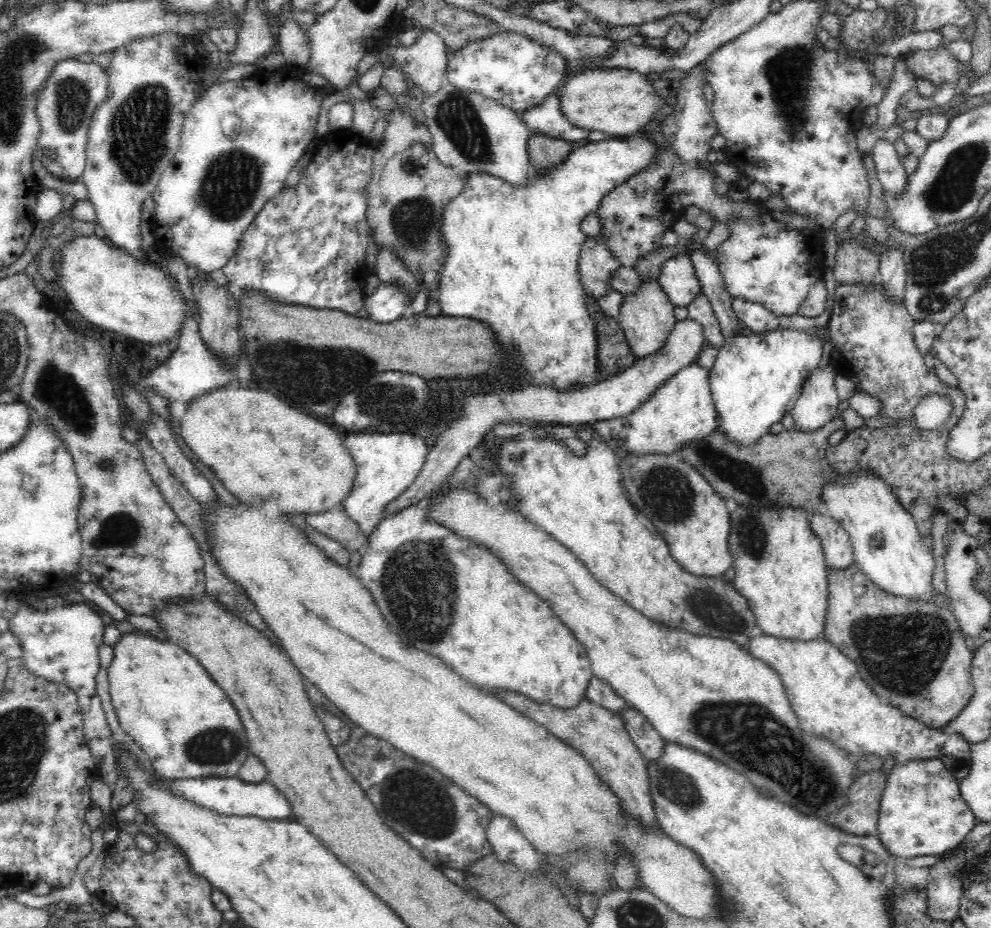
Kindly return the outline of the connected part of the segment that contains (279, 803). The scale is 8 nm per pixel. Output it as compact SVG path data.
M196 778L196 780L168 781L169 788L178 796L191 800L204 808L209 808L220 814L235 814L236 816L256 816L264 820L289 819L292 815L292 805L285 794L282 794L267 780L261 783L245 783L236 778Z

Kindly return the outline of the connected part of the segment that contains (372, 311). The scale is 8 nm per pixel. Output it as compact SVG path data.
M381 283L377 290L364 298L363 308L367 318L378 324L388 324L398 320L410 304L410 299L401 288Z

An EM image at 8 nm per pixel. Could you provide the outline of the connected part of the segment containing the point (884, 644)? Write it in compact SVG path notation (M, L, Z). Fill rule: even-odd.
M854 563L846 570L828 568L828 606L823 639L834 645L858 666L862 680L878 694L892 702L906 716L919 720L932 729L951 723L970 702L975 687L971 681L972 651L947 604L908 600L886 593Z

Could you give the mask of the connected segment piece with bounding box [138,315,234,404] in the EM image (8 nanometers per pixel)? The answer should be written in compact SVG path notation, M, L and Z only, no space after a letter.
M184 316L184 320L180 324L180 332L178 332L178 337L176 338L179 342L178 348L166 364L154 368L145 380L138 383L141 391L155 388L163 399L187 404L192 398L196 398L200 394L206 394L208 390L220 388L220 386L229 384L234 380L234 369L224 367L216 359L216 355L204 347L202 338L198 337L198 328L199 322L196 319L192 316Z

